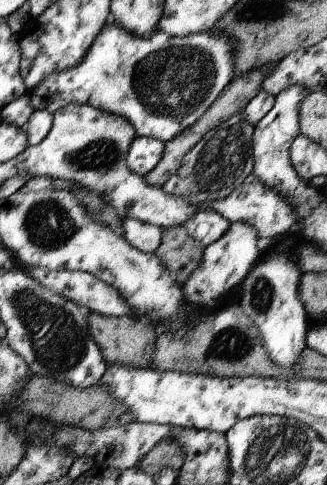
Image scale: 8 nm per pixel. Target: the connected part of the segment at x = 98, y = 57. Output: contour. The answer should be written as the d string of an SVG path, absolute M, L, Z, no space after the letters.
M108 19L80 64L54 72L44 78L35 89L27 89L25 96L34 109L45 109L52 114L71 103L88 104L122 116L132 124L137 136L153 137L166 143L196 123L231 82L234 56L235 39L225 33L212 33L208 30L179 38L158 31L152 37L138 37L125 31L114 20Z

